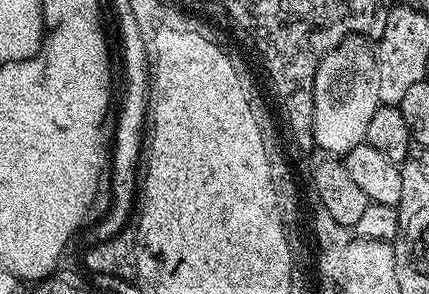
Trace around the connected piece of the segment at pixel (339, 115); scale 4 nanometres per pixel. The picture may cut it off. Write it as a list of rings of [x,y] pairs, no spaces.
[[[348,36],[325,56],[314,76],[314,120],[312,134],[315,145],[328,156],[343,156],[354,147],[361,145],[366,136],[366,128],[376,109],[382,104],[378,96],[380,87],[380,65],[376,62],[373,47],[359,36]]]

